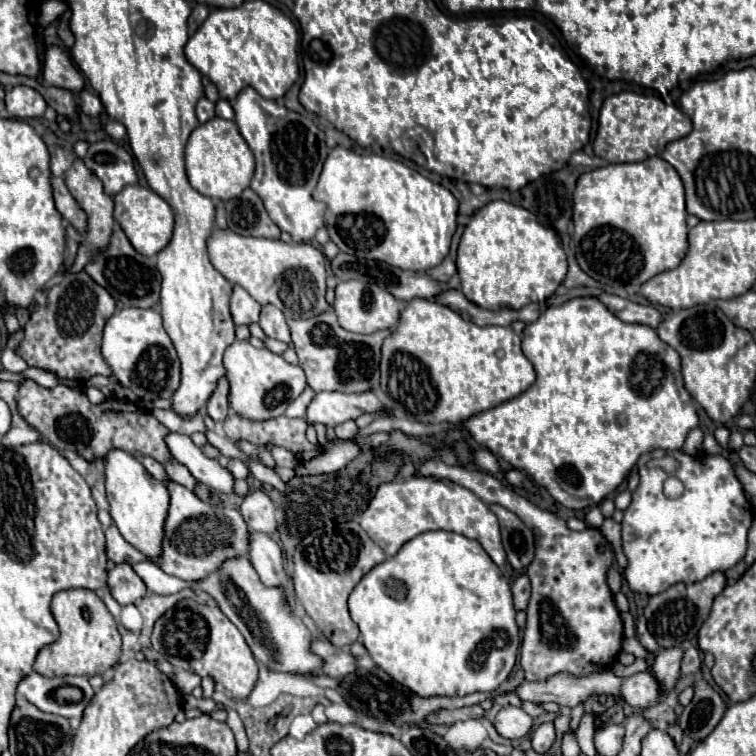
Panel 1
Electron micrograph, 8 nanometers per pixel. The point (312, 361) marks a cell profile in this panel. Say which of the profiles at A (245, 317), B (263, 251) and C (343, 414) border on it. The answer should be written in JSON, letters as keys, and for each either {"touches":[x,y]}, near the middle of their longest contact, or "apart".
{"A":"apart","B":{"touches":[308,317]},"C":{"touches":[346,392]}}

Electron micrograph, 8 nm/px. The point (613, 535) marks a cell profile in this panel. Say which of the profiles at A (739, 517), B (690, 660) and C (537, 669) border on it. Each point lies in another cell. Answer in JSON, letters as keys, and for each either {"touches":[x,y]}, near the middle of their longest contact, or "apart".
{"A":{"touches":[621,547]},"B":"apart","C":{"touches":[608,543]}}

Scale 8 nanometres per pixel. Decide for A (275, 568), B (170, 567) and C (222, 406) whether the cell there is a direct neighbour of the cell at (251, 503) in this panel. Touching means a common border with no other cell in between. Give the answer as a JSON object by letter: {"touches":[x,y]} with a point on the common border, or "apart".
{"A":{"touches":[262,531]},"B":{"touches":[243,519]},"C":"apart"}

